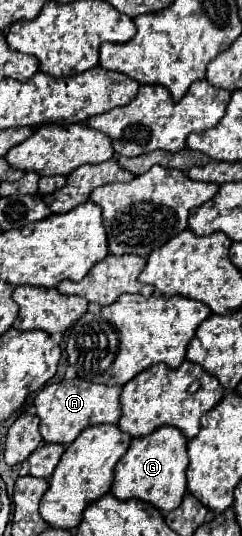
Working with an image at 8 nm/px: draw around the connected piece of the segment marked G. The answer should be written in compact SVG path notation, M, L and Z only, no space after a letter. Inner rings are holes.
M161 426L149 436L131 440L127 454L115 466L115 480L111 492L115 494L115 498L121 500L137 498L149 502L161 512L175 510L187 492L187 464L187 438L183 438L183 434L173 426Z

